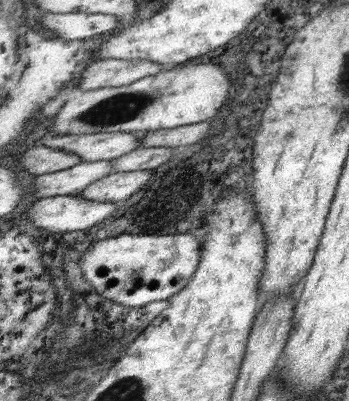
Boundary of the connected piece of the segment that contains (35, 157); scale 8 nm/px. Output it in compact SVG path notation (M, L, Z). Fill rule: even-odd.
M36 144L18 156L18 166L22 166L30 175L44 175L62 172L80 164L83 160L65 150Z

